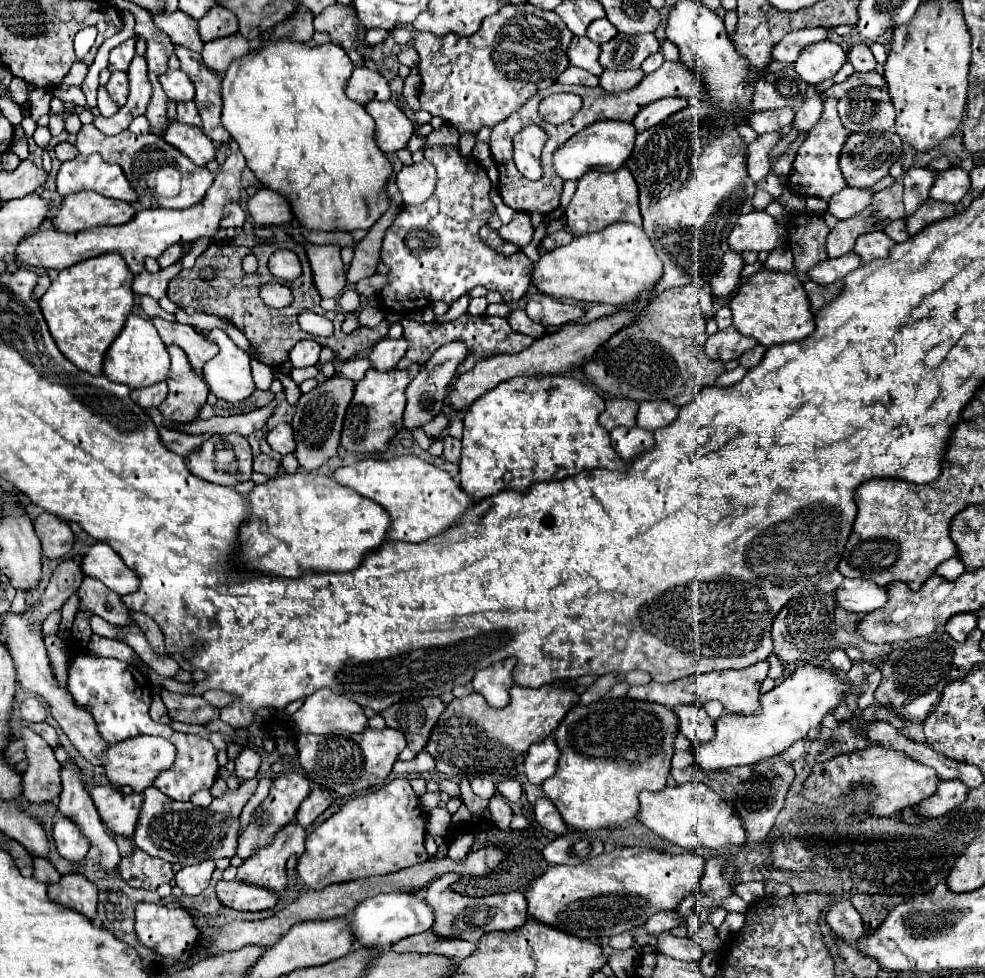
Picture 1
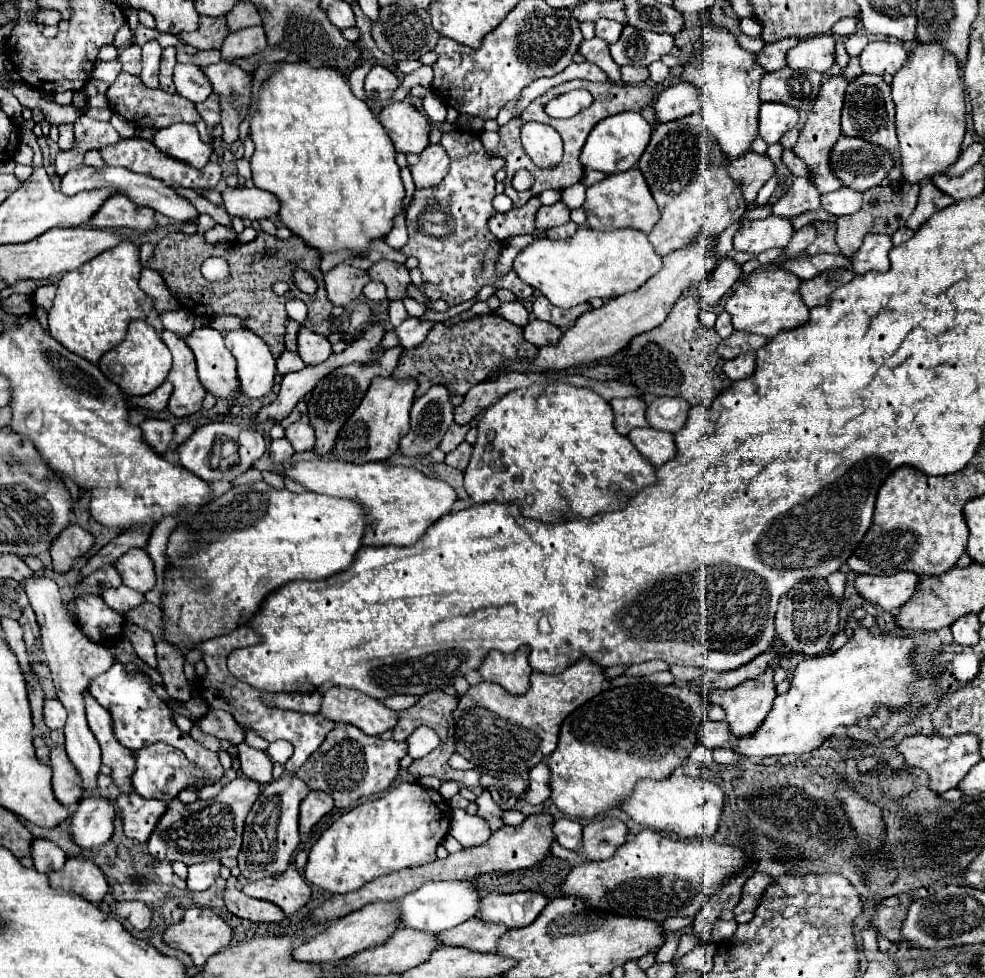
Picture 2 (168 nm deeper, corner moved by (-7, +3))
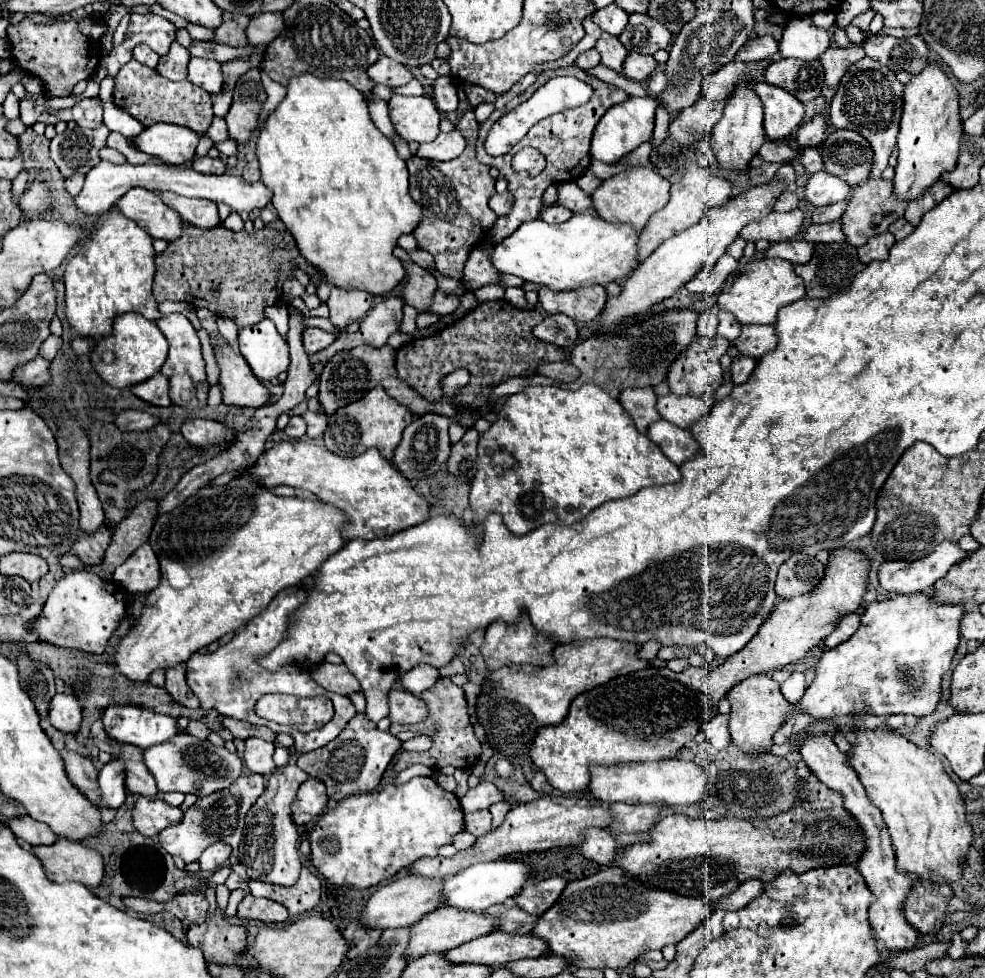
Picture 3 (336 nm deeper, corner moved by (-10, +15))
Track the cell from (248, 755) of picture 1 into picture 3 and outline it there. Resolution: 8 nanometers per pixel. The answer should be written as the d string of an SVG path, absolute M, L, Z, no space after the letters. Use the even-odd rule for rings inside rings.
M256 737L246 739L246 751L244 751L242 759L244 759L244 765L252 773L260 773L260 775L274 773L276 765L272 761L272 755L274 755L274 743L268 743L268 741L256 739Z

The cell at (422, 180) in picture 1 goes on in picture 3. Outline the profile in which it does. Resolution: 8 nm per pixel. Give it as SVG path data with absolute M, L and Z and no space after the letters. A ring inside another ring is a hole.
M458 129L450 133L440 133L434 141L422 143L418 149L418 157L422 159L434 159L434 161L450 161L452 157L458 157L466 147L466 141Z

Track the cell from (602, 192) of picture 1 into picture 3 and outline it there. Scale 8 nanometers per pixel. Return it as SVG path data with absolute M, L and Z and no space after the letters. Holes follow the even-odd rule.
M628 167L626 171L606 179L594 193L594 209L598 215L608 223L628 223L636 231L642 231L650 219L652 213L662 209L668 203L668 191L670 181L664 179L658 171L648 167Z

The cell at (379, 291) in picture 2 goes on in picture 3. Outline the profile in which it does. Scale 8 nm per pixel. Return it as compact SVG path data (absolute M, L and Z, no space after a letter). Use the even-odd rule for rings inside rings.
M312 75L294 77L288 83L288 95L276 107L276 111L266 119L266 125L260 131L256 153L258 153L258 161L260 161L260 169L262 169L262 183L266 187L270 187L272 193L274 193L272 205L274 205L278 217L282 219L286 229L292 233L300 255L308 263L312 263L324 275L324 281L328 281L328 283L332 283L334 287L340 287L340 289L368 291L370 295L376 295L376 297L388 295L398 283L402 283L402 279L406 277L406 269L404 269L402 261L392 255L392 251L398 245L398 239L402 235L412 233L420 225L420 221L422 221L422 207L408 193L408 169L406 169L406 163L396 153L392 141L388 137L384 137L374 127L374 123L370 119L370 113L368 113L368 101L364 99L364 95L358 89L354 89L346 81L328 81L328 79L312 77Z

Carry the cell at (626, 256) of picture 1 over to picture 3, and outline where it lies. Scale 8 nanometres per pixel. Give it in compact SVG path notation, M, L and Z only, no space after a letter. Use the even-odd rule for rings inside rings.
M574 213L568 221L550 225L542 219L522 223L512 235L496 243L492 265L500 273L522 277L534 285L552 287L552 291L580 289L584 285L606 285L624 279L638 265L636 259L638 231L624 223L608 223L598 215Z

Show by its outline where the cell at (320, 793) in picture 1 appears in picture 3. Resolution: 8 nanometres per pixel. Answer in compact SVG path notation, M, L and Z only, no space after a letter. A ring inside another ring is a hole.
M308 777L308 781L304 781L298 789L296 801L292 803L292 821L296 825L304 825L316 817L322 815L322 811L328 805L328 795L326 795L326 787L322 781Z

